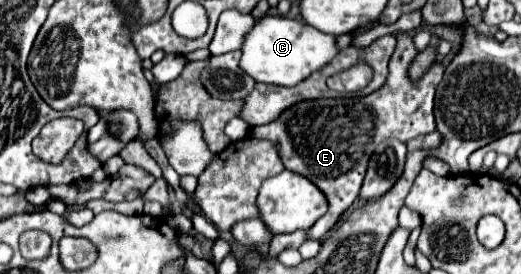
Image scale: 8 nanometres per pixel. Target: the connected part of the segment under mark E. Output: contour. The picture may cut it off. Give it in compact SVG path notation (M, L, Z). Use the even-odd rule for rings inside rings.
M399 33L395 52L389 60L387 80L377 92L349 102L343 102L343 98L303 100L289 106L273 122L251 128L253 138L269 140L275 144L285 170L307 176L307 180L311 180L325 194L329 210L307 232L309 240L321 240L337 224L343 210L355 202L367 170L367 162L379 140L397 138L407 142L419 134L429 134L435 130L433 98L445 66L435 62L419 82L411 82L407 76L407 66L418 53L413 37Z

